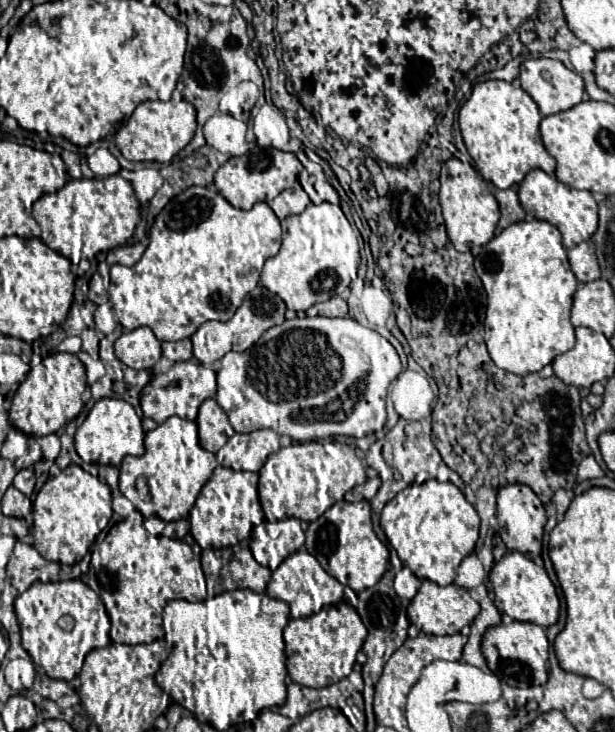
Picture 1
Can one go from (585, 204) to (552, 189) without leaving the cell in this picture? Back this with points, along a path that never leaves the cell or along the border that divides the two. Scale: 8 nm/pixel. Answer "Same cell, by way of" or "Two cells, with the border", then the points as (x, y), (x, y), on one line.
Same cell, by way of (585, 200), (554, 197)

